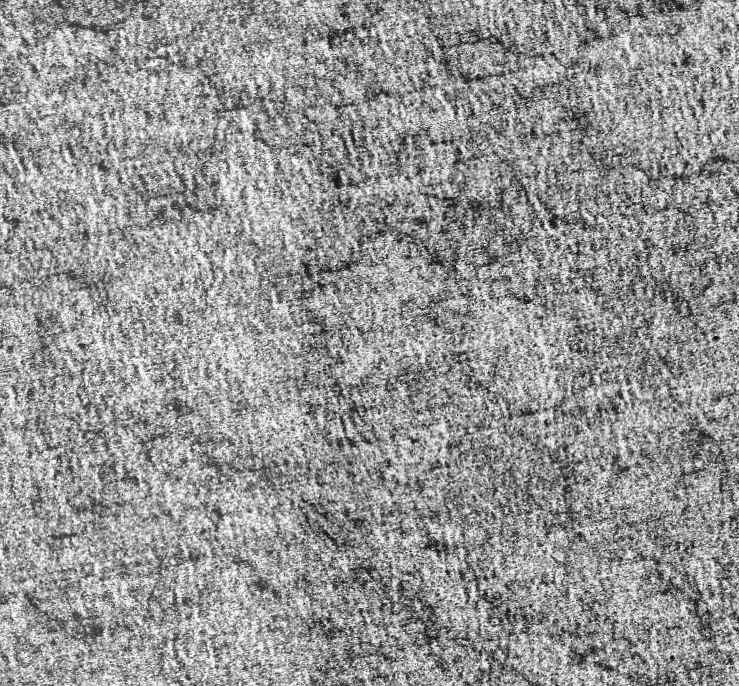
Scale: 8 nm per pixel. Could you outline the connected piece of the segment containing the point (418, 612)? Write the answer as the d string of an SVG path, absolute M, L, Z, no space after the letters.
M415 598L413 604L411 604L411 608L413 608L413 620L415 622L427 622L431 618L431 608L425 602L421 602L421 600Z

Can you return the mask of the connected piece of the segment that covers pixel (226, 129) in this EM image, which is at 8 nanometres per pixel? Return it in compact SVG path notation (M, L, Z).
M227 108L225 114L217 120L217 138L219 140L227 140L227 136L235 130L247 130L247 132L255 132L257 130L257 124L255 124L255 116L245 110L245 108Z

